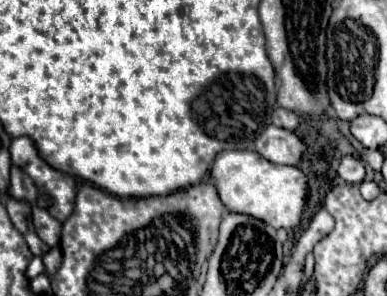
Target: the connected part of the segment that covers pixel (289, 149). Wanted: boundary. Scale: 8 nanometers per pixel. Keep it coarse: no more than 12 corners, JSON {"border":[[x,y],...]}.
{"border":[[267,125],[255,151],[279,165],[297,165],[307,145]]}

